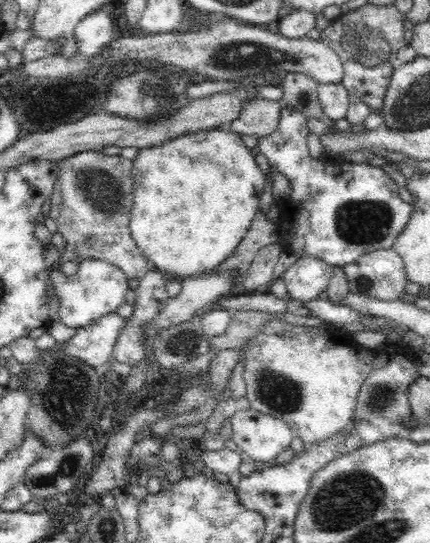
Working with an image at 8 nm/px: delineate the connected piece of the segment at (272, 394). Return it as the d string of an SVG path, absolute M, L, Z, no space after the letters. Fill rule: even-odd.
M270 320L256 337L247 341L242 357L245 369L243 378L247 385L246 397L251 408L286 422L292 427L293 435L309 446L344 432L344 429L353 423L360 388L372 371L375 352L358 344L341 328L330 326L324 330L316 324L306 327Z

